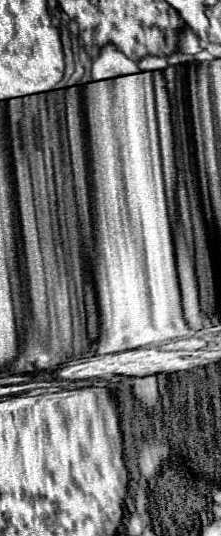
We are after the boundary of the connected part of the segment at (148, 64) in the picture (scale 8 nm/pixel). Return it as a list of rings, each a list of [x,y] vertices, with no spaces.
[[[145,56],[143,60],[139,60],[139,68],[141,70],[165,70],[167,68],[167,60],[165,58],[159,58],[159,56]]]

